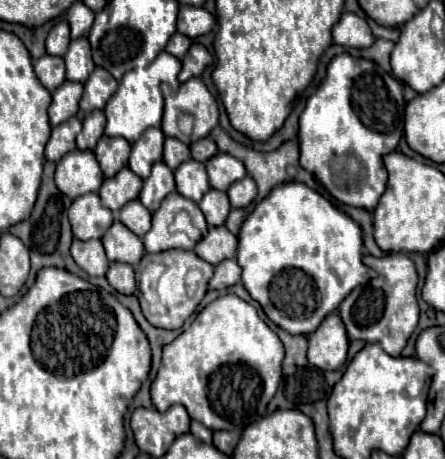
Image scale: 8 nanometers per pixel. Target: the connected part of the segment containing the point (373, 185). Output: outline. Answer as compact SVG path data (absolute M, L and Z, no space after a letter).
M338 55L328 65L326 79L308 99L300 115L300 165L312 173L334 199L372 213L388 179L382 157L398 147L402 135L402 85L372 61Z

